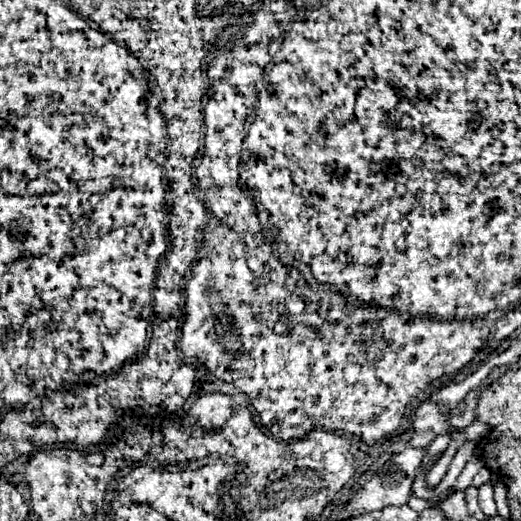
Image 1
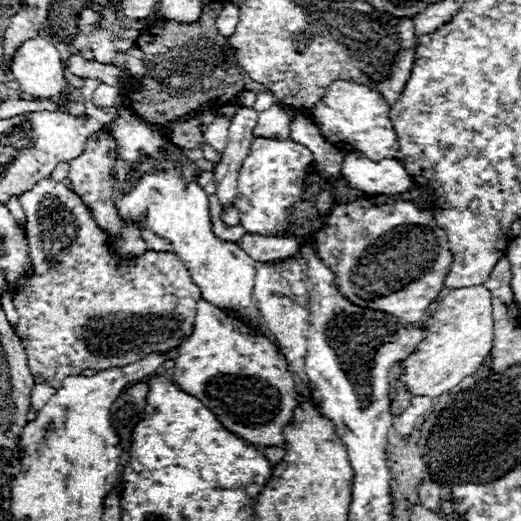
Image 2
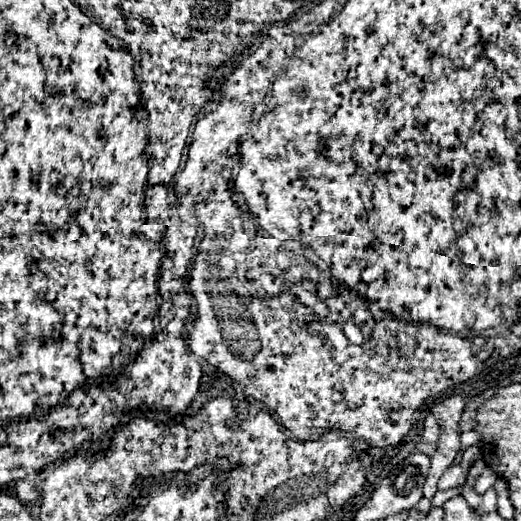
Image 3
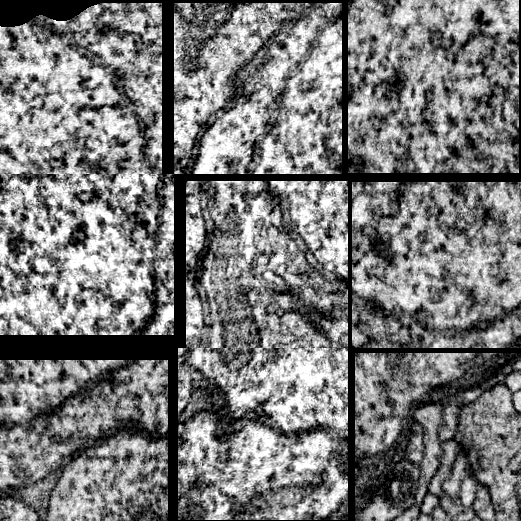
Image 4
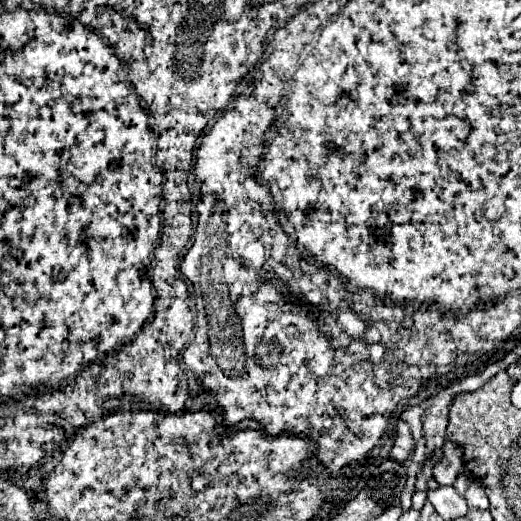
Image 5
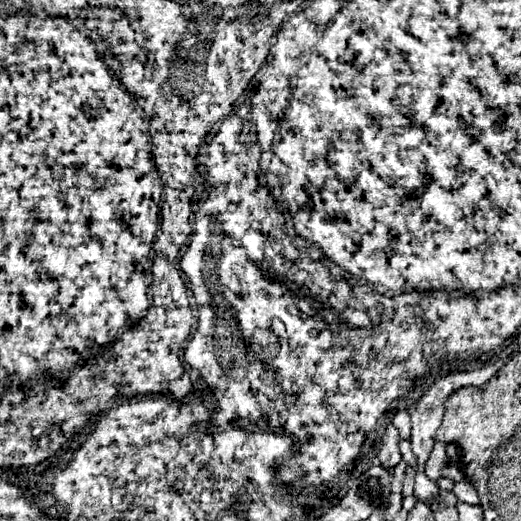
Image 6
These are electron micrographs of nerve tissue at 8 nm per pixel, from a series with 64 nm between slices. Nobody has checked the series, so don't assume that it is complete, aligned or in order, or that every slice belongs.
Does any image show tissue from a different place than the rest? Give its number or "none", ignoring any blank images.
2

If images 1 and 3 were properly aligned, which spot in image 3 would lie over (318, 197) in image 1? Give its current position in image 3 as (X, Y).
(312, 201)

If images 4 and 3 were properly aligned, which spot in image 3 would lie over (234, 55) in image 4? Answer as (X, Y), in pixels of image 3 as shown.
(224, 58)

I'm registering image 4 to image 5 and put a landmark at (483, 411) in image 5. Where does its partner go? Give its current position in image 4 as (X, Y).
(485, 418)

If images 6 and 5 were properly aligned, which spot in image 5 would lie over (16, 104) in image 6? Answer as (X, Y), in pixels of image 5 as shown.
(15, 106)

